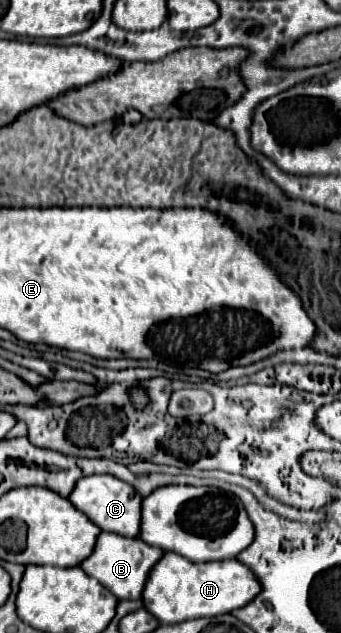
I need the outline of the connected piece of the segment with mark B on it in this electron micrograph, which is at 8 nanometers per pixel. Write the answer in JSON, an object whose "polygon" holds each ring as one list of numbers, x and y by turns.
{"polygon":[[101,532,93,554,81,564,83,572,97,578,107,590,111,590,119,600,139,600,147,582,149,572,161,560,163,550,149,546,141,538,125,538,115,532]]}

